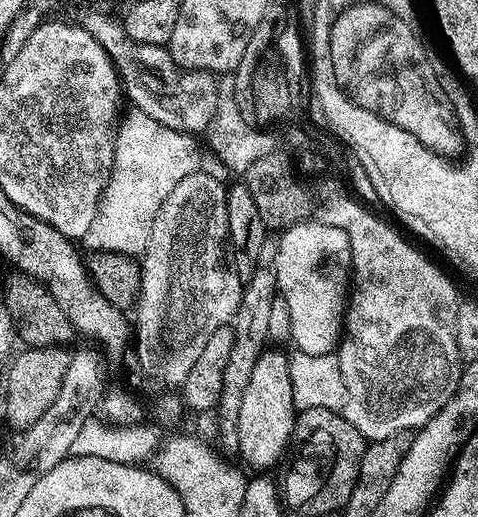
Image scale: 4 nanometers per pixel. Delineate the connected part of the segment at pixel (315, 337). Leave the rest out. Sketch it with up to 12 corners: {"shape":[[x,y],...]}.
{"shape":[[340,227],[281,230],[272,268],[293,348],[337,350],[350,248]]}

